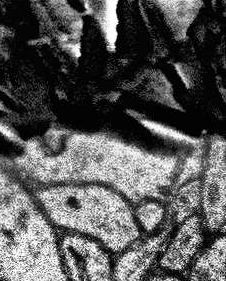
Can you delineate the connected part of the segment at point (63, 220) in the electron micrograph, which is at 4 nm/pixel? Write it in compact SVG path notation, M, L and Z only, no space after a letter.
M61 183L60 185L41 185L34 190L35 202L53 223L53 227L62 233L85 235L94 242L101 243L105 251L112 255L133 247L141 236L137 227L135 206L125 195L117 195L113 187L101 183Z

